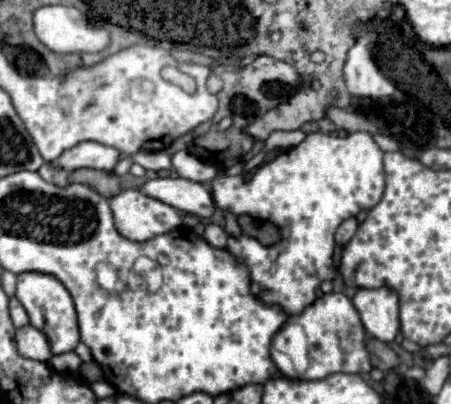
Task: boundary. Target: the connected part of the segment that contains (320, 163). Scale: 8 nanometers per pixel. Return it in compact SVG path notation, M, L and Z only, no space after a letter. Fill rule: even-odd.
M316 132L260 166L250 180L236 180L232 176L216 176L212 180L216 206L236 216L250 214L274 222L280 228L282 238L274 246L258 246L258 250L236 250L236 246L230 246L232 256L246 262L252 280L262 286L260 300L264 304L278 304L288 314L300 314L316 300L320 282L334 280L334 232L346 218L380 202L384 192L382 156L384 152L368 132L354 132L346 138ZM266 176L280 176L280 182L268 186Z

